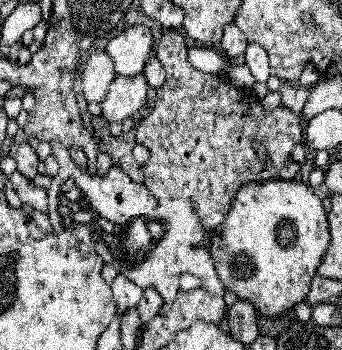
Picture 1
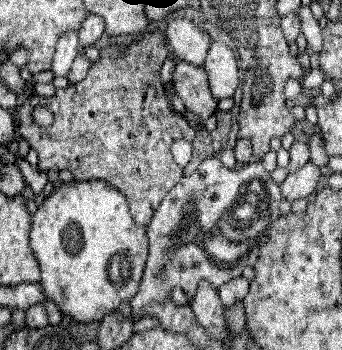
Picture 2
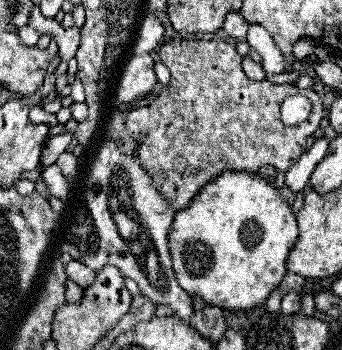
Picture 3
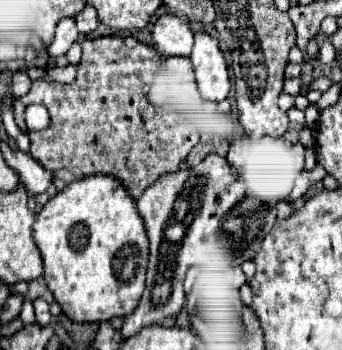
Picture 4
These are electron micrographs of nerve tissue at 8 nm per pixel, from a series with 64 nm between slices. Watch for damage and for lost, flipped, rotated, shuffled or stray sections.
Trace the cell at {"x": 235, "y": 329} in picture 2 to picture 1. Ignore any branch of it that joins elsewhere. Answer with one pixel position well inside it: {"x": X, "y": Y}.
{"x": 131, "y": 333}

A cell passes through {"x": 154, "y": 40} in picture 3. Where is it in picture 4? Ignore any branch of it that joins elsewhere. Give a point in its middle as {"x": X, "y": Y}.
{"x": 173, "y": 38}

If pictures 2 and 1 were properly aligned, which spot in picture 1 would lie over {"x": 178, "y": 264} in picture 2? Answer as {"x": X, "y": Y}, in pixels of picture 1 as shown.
{"x": 179, "y": 259}

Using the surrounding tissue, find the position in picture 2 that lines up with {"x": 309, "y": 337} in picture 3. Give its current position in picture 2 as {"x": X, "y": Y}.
{"x": 22, "y": 349}

